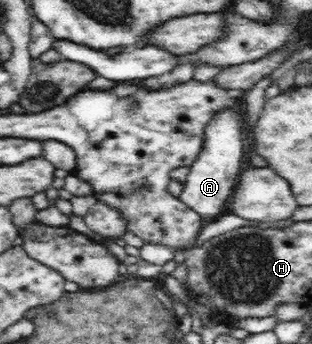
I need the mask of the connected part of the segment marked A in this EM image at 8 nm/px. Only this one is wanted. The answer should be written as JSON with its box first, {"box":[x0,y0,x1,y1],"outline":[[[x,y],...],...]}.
{"box":[180,113,245,224],"outline":[[[222,113],[207,127],[205,149],[200,154],[183,184],[180,200],[198,213],[204,224],[217,221],[219,217],[227,213],[227,207],[232,201],[234,190],[238,186],[238,176],[242,157],[244,156],[242,146],[242,132],[245,120],[239,115]]]}

